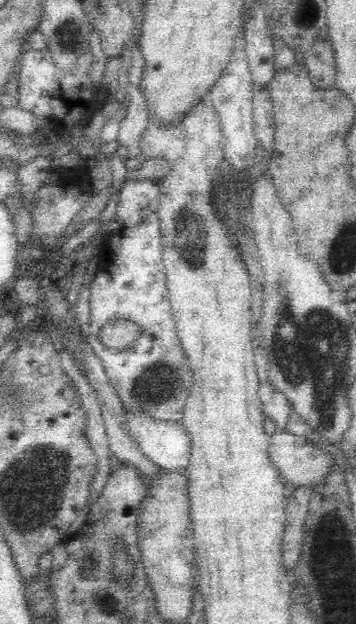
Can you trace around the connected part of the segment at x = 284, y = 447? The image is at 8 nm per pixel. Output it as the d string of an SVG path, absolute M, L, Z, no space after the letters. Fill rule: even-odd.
M275 431L268 437L268 461L284 483L294 486L317 483L330 456L318 448L316 439Z

